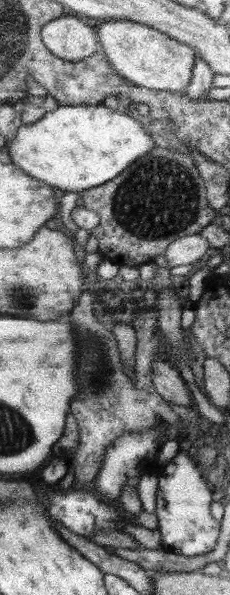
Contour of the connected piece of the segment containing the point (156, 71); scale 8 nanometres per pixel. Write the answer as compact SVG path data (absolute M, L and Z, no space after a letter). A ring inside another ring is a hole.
M106 20L98 30L100 52L106 55L108 64L123 78L130 82L149 88L151 91L170 91L182 92L191 81L192 69L196 54L198 53L188 44L182 44L180 41L156 30L145 24L131 24L115 22L115 20Z

